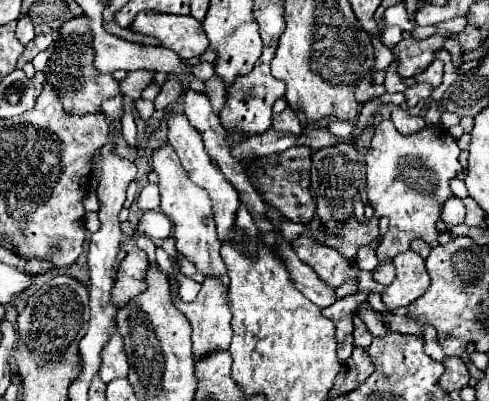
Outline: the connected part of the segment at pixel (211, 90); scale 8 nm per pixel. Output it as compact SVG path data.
M208 79L208 81L204 83L204 93L208 95L208 99L210 99L212 109L216 111L216 115L220 115L224 103L226 103L226 87L224 87L224 83L214 85L212 79Z

